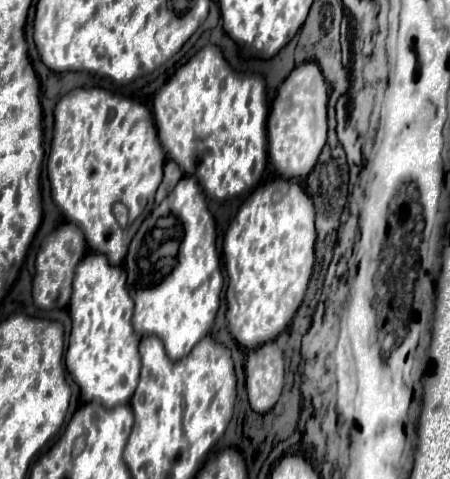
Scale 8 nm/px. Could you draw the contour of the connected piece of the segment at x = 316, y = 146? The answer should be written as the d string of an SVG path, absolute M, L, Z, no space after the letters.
M316 62L298 64L280 84L268 116L268 156L280 176L306 178L314 168L328 132L326 106L328 84Z

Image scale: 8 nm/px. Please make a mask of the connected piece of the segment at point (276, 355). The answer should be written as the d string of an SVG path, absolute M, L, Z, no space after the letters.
M272 340L246 358L246 392L252 410L264 414L280 398L284 384L284 350Z

